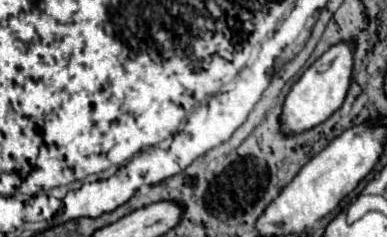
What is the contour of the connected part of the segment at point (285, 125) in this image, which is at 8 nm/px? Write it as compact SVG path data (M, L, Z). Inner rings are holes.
M356 42L334 44L300 76L300 80L288 92L282 110L282 130L286 134L298 134L314 128L320 122L328 120L328 116L332 116L332 112L336 112L342 106L352 82L354 50L356 50Z

